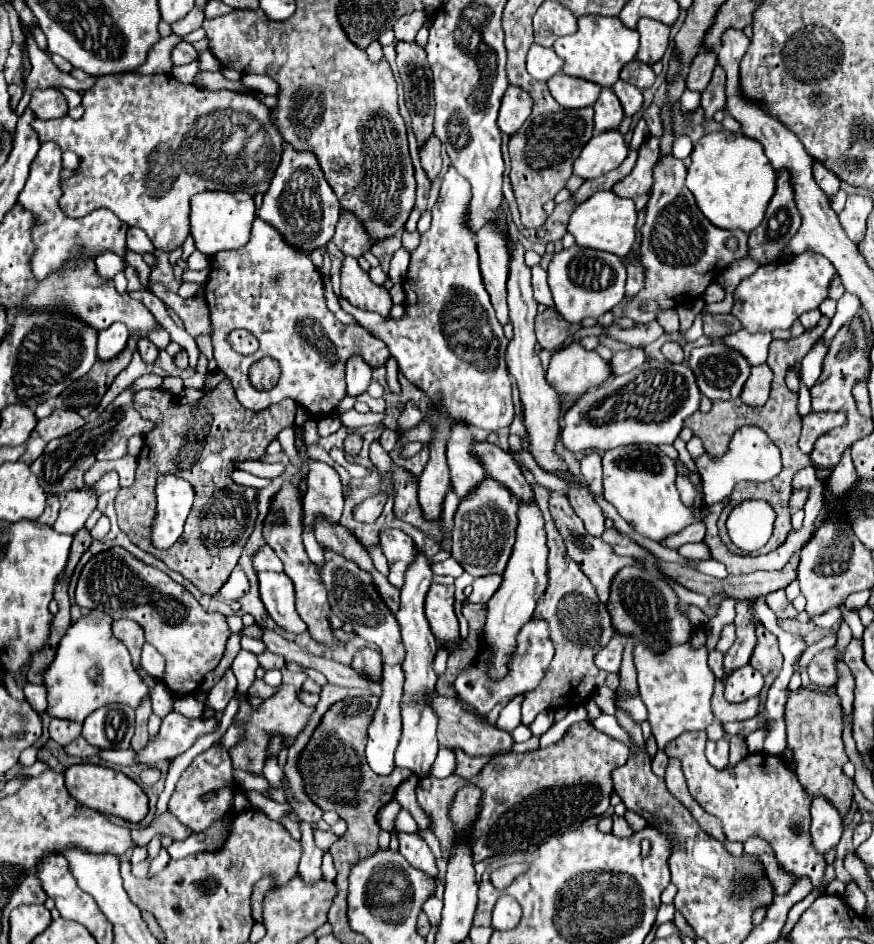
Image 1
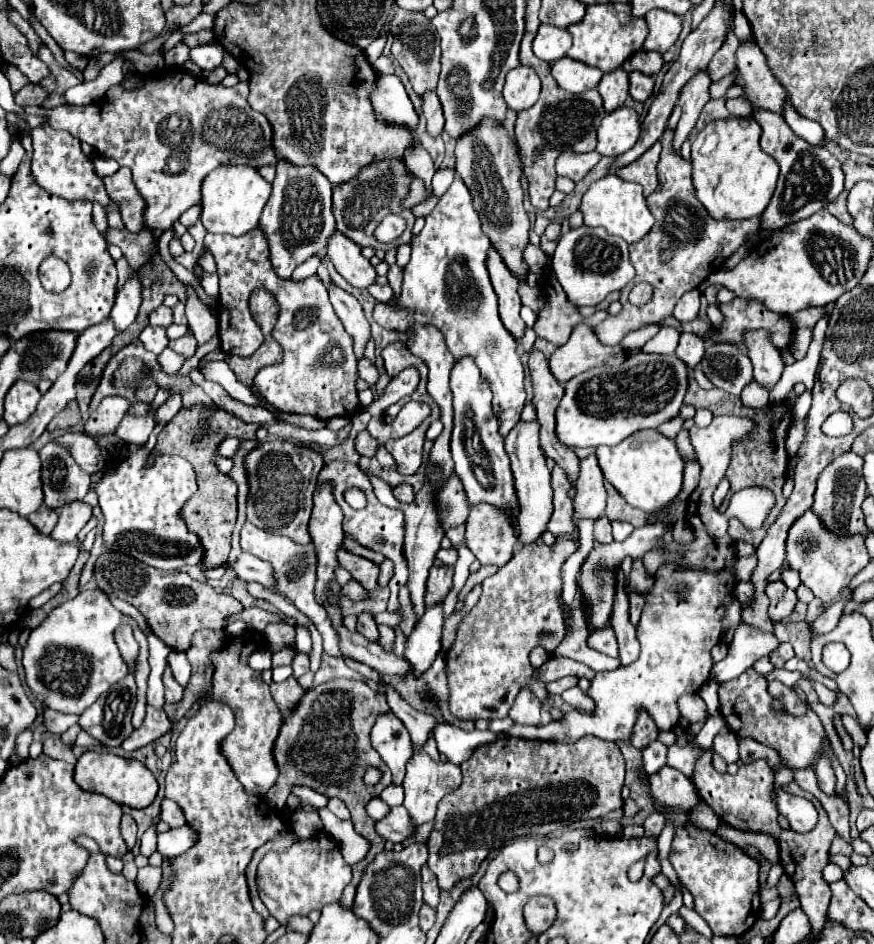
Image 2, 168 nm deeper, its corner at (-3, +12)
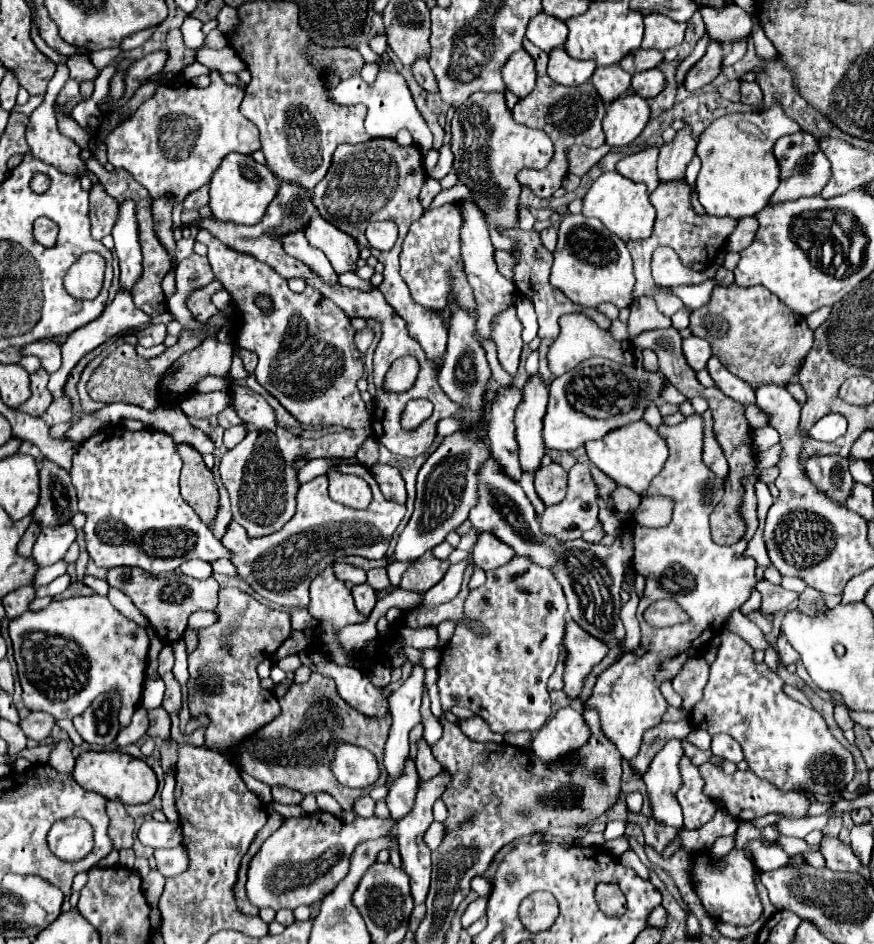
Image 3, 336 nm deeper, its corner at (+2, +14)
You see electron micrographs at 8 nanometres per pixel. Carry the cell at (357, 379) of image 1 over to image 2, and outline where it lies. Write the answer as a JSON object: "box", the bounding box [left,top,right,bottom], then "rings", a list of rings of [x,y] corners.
{"box":[318,261,370,361],"rings":[[[324,261],[318,267],[318,275],[330,291],[330,301],[332,301],[332,307],[334,307],[336,315],[340,317],[346,331],[354,339],[354,353],[356,353],[356,359],[360,361],[364,357],[364,349],[366,349],[366,343],[370,339],[370,325],[368,325],[368,319],[362,313],[362,305],[358,303],[356,297],[352,297],[344,289],[330,287],[330,275],[328,275],[328,269],[326,269]]]}

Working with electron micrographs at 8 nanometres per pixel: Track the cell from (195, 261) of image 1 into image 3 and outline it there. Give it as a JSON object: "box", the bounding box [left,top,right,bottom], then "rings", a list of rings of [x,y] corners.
{"box":[181,391,229,419],"rings":[[[225,391],[195,393],[195,395],[189,395],[185,401],[181,401],[183,413],[189,417],[197,417],[197,419],[207,419],[211,415],[217,415],[227,405],[229,405],[229,397]]]}

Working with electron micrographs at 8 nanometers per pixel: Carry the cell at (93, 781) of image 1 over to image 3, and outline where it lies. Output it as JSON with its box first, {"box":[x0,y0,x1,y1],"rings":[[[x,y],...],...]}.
{"box":[73,751,157,805],"rings":[[[87,751],[81,753],[73,769],[73,779],[87,791],[103,795],[105,799],[117,799],[125,805],[149,803],[157,793],[157,777],[153,769],[141,761],[121,751]]]}

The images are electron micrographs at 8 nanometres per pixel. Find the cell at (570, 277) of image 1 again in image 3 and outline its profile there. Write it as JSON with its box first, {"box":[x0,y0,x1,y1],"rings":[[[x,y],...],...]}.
{"box":[551,213,635,309],"rings":[[[581,213],[567,215],[559,227],[559,241],[555,249],[555,261],[551,267],[551,285],[563,289],[571,301],[583,307],[599,307],[601,303],[613,303],[617,309],[633,303],[631,291],[635,285],[633,261],[625,243],[605,229],[599,219],[589,219]]]}

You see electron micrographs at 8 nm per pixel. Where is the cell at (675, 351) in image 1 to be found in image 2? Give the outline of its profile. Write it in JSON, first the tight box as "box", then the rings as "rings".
{"box":[676,333,704,367],"rings":[[[682,333],[678,347],[676,347],[676,357],[684,359],[688,367],[696,367],[704,355],[704,341],[698,335],[692,333]]]}

